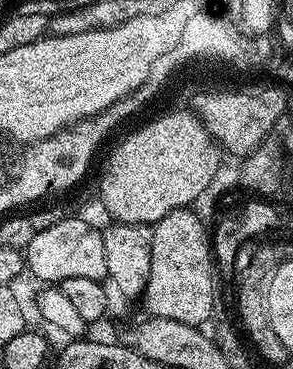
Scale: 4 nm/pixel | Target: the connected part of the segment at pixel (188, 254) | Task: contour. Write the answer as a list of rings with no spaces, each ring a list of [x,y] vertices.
[[[192,208],[172,210],[152,226],[150,276],[142,303],[151,317],[203,327],[216,306],[218,275],[209,231],[204,231],[204,222],[194,211]]]

